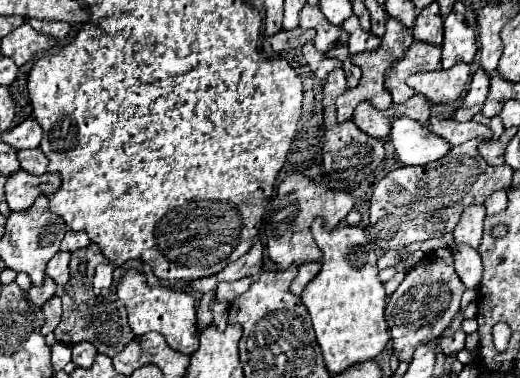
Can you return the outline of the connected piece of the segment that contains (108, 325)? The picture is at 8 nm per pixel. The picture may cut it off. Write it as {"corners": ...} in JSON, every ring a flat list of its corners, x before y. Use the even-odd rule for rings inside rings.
{"corners":[[90,244,84,250,72,252,70,288,68,286,58,286,58,290,56,290,56,294,62,298,64,316,62,316,62,322,58,324,58,328,54,330,54,334,56,334,56,340,66,344,66,346,74,346,76,342,90,342,90,344,96,346,96,350,100,354,106,354,106,356,112,358,112,356,122,352,122,348,134,338,134,334,132,334,132,330,128,328,128,322,126,322,126,308,122,306,122,302,116,296,116,286,122,280,126,270,118,268,114,272,112,286,108,290,102,290,100,296,96,296,92,292,92,276,94,276,94,268,100,262,104,262,104,256,102,256,102,252,96,244],[80,264,86,264,86,274,80,274,80,270,78,270]]}

